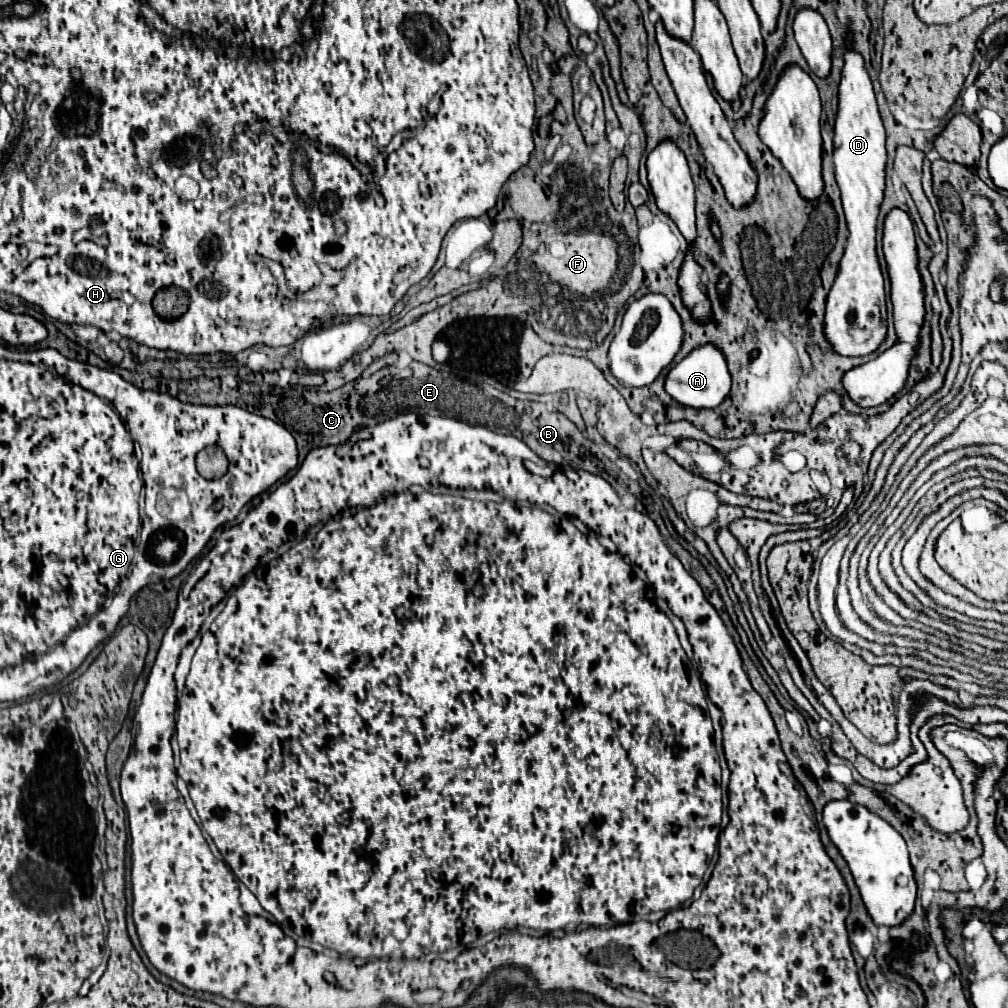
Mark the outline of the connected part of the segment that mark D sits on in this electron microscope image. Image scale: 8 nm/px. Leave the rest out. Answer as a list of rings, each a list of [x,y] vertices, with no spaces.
[[[849,50],[845,54],[845,68],[841,74],[839,84],[839,112],[835,120],[835,150],[833,150],[833,164],[835,164],[835,178],[841,190],[843,210],[849,226],[849,238],[845,246],[845,254],[839,266],[839,274],[835,278],[835,284],[827,296],[827,310],[825,310],[825,336],[831,342],[833,350],[843,356],[865,356],[875,352],[885,334],[887,324],[881,318],[881,306],[885,306],[885,290],[883,290],[883,274],[879,268],[877,252],[875,252],[875,234],[877,234],[877,216],[879,206],[883,202],[883,190],[885,190],[885,128],[877,110],[877,100],[873,94],[873,86],[869,80],[869,74],[865,70],[861,54]]]

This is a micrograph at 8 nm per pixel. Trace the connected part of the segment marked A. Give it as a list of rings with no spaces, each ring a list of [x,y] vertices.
[[[713,344],[693,350],[685,360],[675,364],[665,378],[665,392],[679,404],[691,408],[717,408],[729,394],[729,388],[731,374],[727,370],[723,354]]]

